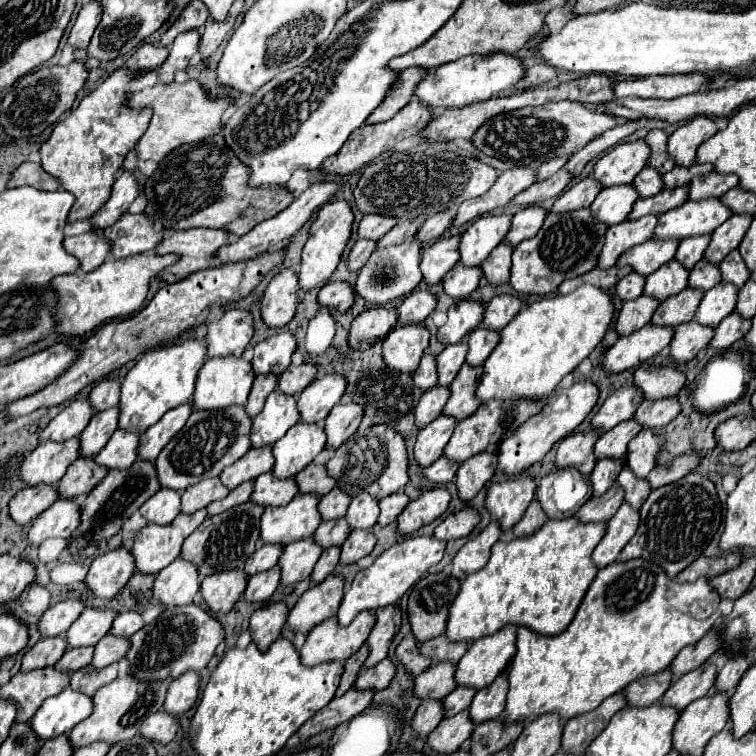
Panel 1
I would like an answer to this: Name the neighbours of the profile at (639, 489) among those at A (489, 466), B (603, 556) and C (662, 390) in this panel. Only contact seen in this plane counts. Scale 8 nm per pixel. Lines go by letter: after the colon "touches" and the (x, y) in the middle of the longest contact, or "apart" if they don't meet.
A: apart
B: touches (630, 505)
C: apart

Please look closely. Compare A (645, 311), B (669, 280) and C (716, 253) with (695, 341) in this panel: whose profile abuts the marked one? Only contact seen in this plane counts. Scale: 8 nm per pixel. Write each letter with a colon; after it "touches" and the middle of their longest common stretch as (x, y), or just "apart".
A: apart
B: apart
C: apart

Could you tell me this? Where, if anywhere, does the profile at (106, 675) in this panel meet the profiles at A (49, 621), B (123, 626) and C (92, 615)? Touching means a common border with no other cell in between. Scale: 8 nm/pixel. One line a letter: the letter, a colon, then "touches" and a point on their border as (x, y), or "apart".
A: apart
B: apart
C: apart

